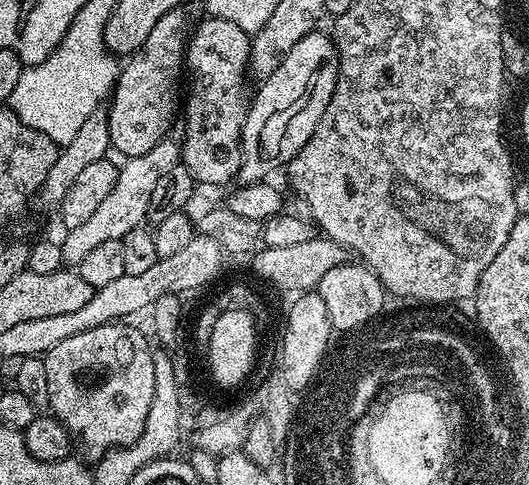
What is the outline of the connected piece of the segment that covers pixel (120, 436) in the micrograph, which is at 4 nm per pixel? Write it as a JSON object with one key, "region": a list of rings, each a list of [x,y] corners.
{"region":[[[101,323],[86,329],[78,335],[70,335],[70,339],[62,339],[62,343],[58,343],[58,347],[54,347],[50,352],[43,354],[44,366],[46,367],[46,387],[48,388],[47,408],[50,410],[51,416],[57,417],[68,430],[75,452],[80,452],[79,456],[85,462],[97,463],[112,449],[122,448],[132,445],[142,435],[146,417],[150,412],[150,405],[154,400],[154,352],[153,346],[148,346],[148,341],[135,329],[134,326],[128,325],[132,323]]]}

